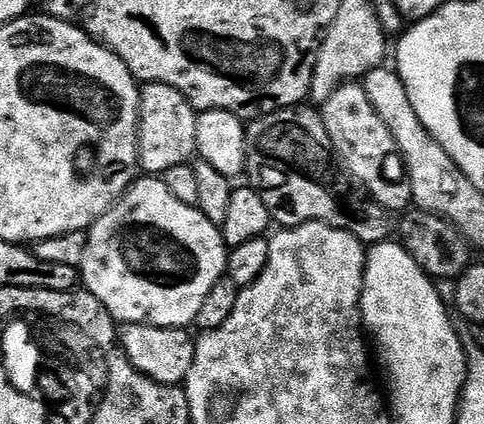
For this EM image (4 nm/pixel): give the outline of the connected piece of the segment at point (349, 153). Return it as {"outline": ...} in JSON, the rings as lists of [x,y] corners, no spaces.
{"outline":[[[364,84],[340,85],[320,106],[319,112],[327,127],[327,135],[331,135],[331,143],[345,166],[345,172],[358,186],[366,185],[369,188],[368,196],[372,200],[389,203],[393,197],[393,185],[385,178],[385,164],[389,156],[395,153],[393,136],[391,131],[387,131],[387,123],[379,119],[379,111],[371,107]]]}

